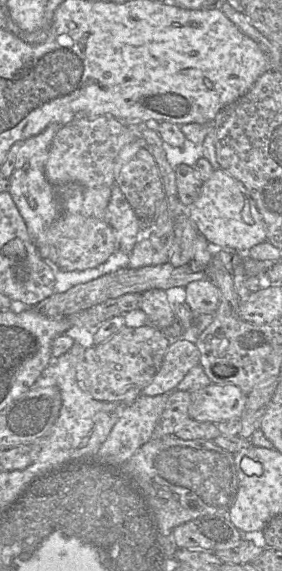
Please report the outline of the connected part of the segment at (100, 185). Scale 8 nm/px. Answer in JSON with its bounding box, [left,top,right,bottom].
[35,115,135,271]

